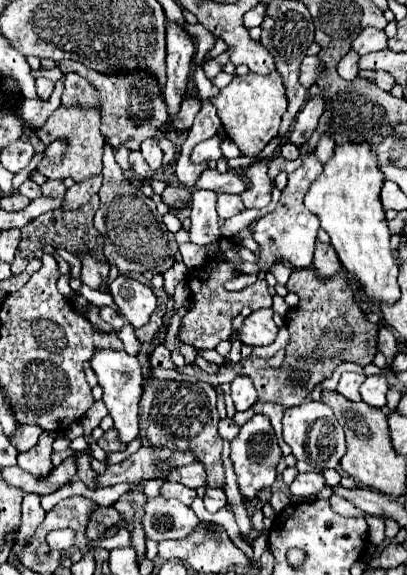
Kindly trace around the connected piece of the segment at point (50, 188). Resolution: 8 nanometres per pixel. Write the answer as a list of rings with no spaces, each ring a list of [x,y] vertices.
[[[47,180],[43,186],[41,186],[41,192],[45,196],[63,196],[67,188],[63,186],[63,180]]]

